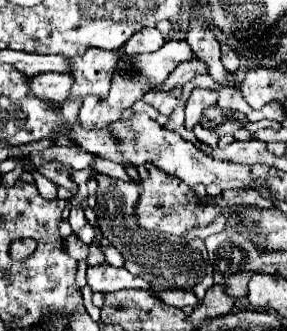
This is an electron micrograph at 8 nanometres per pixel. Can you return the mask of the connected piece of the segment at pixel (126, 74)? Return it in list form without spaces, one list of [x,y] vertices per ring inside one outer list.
[[[169,39],[159,51],[155,53],[147,53],[147,55],[137,55],[137,57],[131,57],[127,59],[125,67],[113,77],[113,85],[111,85],[111,91],[109,91],[109,97],[107,99],[99,99],[99,97],[85,97],[83,101],[83,107],[79,111],[79,121],[85,129],[101,129],[105,127],[107,123],[113,123],[117,119],[121,119],[121,113],[125,109],[129,109],[135,101],[139,101],[151,87],[157,87],[161,85],[169,73],[183,61],[191,61],[195,59],[187,41],[185,39]]]

